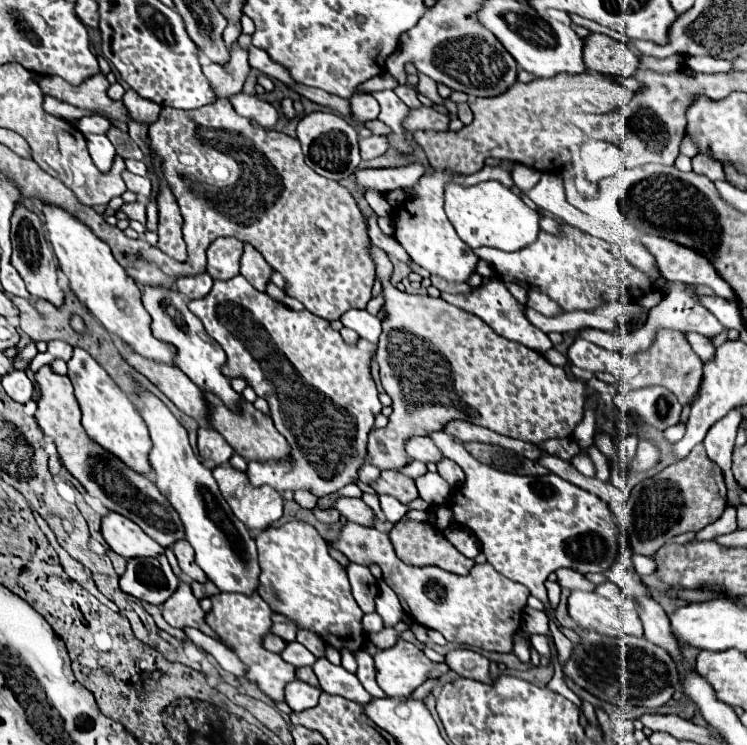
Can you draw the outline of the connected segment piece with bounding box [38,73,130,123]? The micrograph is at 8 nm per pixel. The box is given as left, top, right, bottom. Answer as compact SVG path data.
M102 73L86 79L82 85L70 85L62 77L42 77L38 85L44 91L44 95L52 95L64 103L86 109L90 113L98 113L106 119L130 123L130 115L126 115L122 103L108 97L110 83Z

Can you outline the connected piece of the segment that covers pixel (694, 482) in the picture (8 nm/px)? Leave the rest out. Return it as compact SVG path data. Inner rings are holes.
M696 445L690 451L688 459L680 459L656 473L650 487L632 487L620 531L628 539L632 553L654 555L672 537L688 531L700 531L706 525L714 523L722 515L724 507L726 485L718 483L718 465L708 459L702 445ZM650 523L654 525L654 529L650 529Z

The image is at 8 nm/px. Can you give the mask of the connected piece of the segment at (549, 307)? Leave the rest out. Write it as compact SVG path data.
M530 291L526 303L530 303L538 313L542 313L546 317L556 317L556 315L562 313L562 309L558 307L558 303L554 303L548 295L542 295L538 291Z

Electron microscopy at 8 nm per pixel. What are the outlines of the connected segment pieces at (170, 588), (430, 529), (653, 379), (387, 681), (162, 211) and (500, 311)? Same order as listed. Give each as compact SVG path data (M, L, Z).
M166 555L158 559L128 559L126 571L120 577L120 589L146 603L164 603L178 587Z
M400 519L392 529L390 529L390 541L394 545L394 551L396 555L408 563L408 565L418 565L418 567L424 567L424 565L436 565L436 567L442 567L446 571L452 571L452 573L458 573L458 575L466 575L466 571L470 571L474 567L474 559L468 559L464 557L432 523L428 521L412 521L412 519Z
M662 329L656 335L656 341L652 343L652 347L648 351L636 353L636 355L628 355L630 359L634 359L640 367L640 375L636 377L636 387L644 387L644 385L664 385L666 389L670 389L678 401L682 405L686 405L690 401L690 397L696 393L700 379L702 379L702 361L698 359L698 355L692 351L688 339L684 333L674 331L674 329Z
M402 637L394 647L382 649L374 655L376 681L380 689L390 697L410 697L420 687L430 671L446 673L446 663L430 661L422 649L404 641Z
M162 181L158 195L158 249L176 261L186 261L186 243L182 239L182 215L168 185Z
M492 277L486 285L482 285L478 291L472 291L472 293L464 293L464 295L450 295L450 293L442 293L442 297L460 307L460 309L466 309L474 315L478 315L480 319L484 319L494 331L498 331L498 335L506 337L506 339L512 339L512 341L518 341L538 353L546 353L550 347L552 347L552 341L548 339L546 333L542 333L540 329L536 329L522 313L522 305L510 295L510 291L506 289L506 285L498 279L498 277Z

